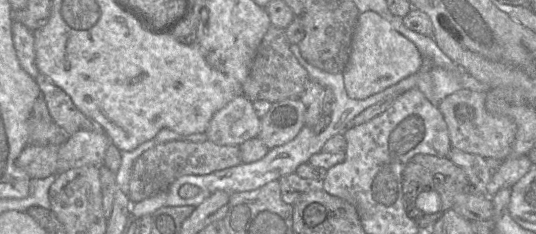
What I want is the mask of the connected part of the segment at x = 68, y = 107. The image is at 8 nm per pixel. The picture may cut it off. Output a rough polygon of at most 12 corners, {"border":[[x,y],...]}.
{"border":[[41,73],[35,80],[54,122],[80,129],[70,96]]}

